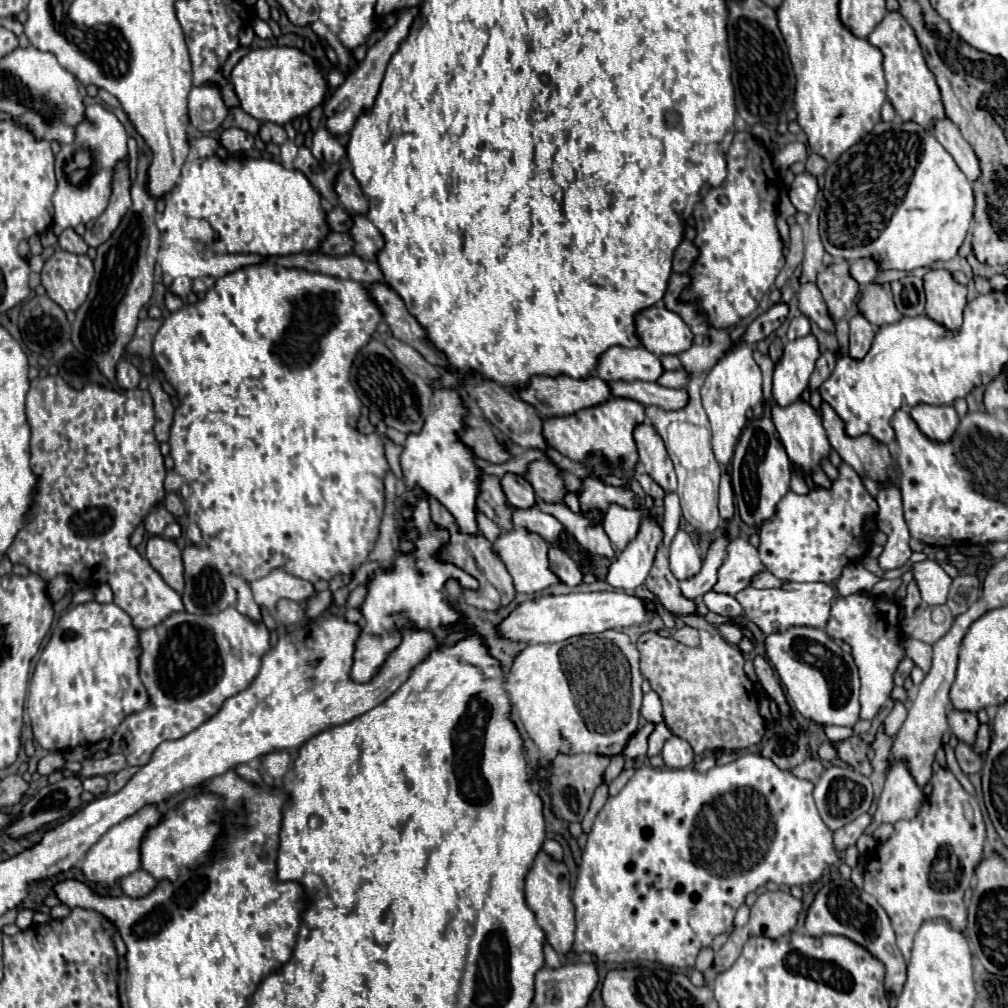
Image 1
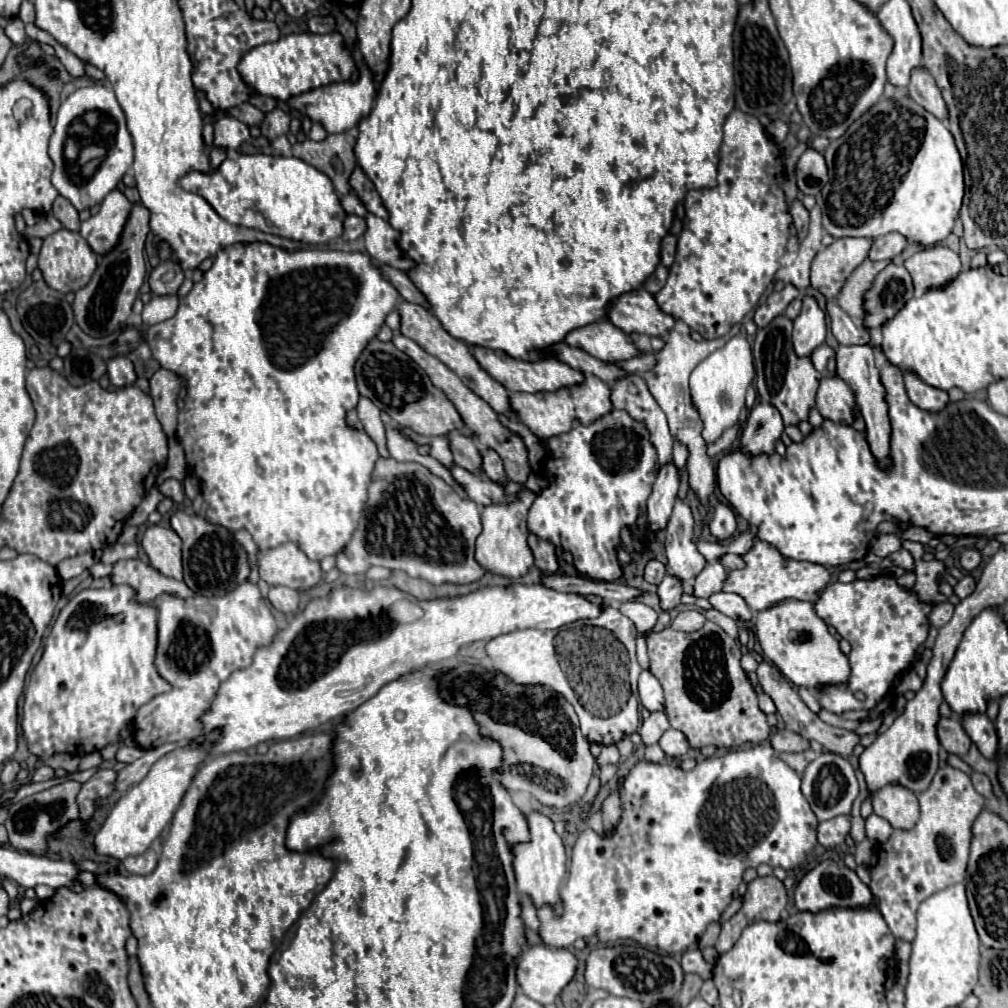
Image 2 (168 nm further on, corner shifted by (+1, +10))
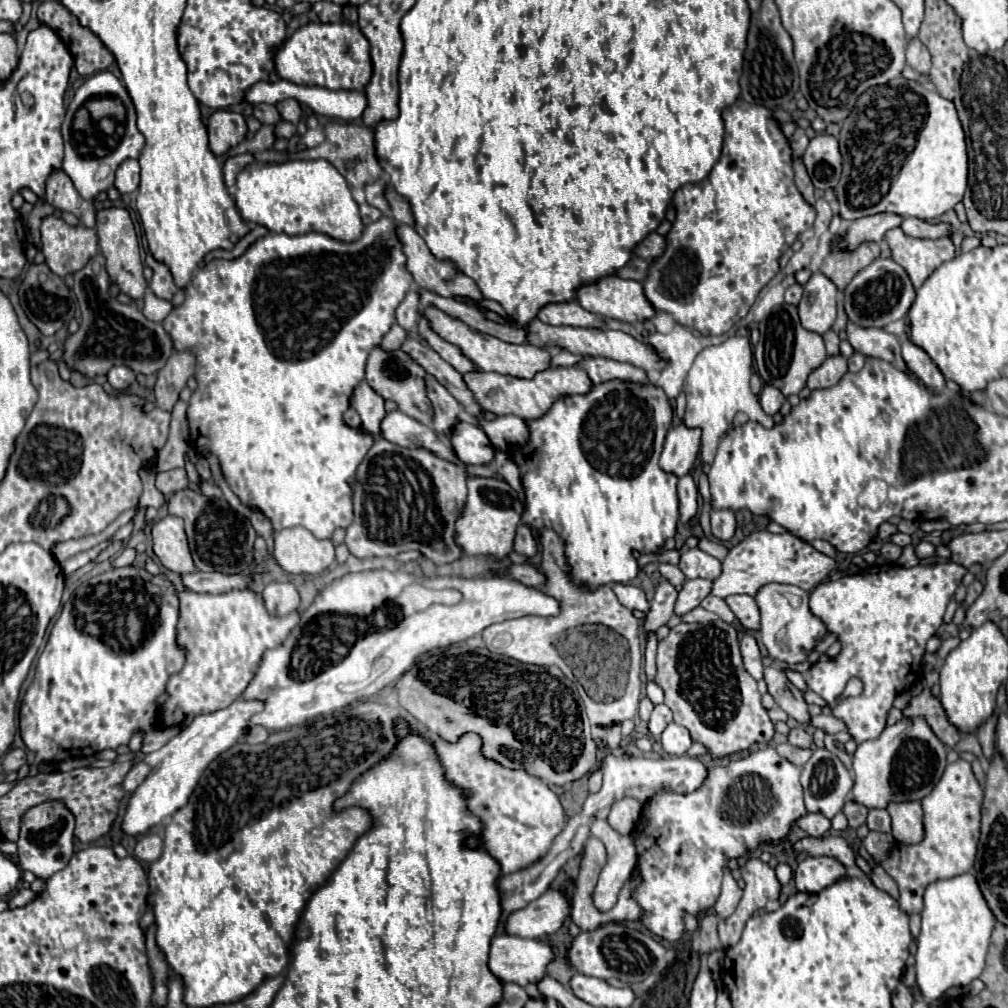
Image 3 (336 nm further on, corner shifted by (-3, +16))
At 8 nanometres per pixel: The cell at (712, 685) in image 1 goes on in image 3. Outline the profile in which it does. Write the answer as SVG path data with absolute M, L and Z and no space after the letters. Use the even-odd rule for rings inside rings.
M718 620L716 624L678 624L668 638L658 644L658 674L654 680L664 690L664 704L674 712L674 722L688 728L694 742L706 746L712 758L724 758L754 744L768 744L774 726L760 702L756 680L744 670L734 626Z

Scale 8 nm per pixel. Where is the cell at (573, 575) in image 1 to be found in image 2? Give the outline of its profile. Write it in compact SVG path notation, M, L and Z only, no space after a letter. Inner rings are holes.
M530 536L528 538L528 544L534 552L534 560L536 560L536 566L544 572L544 574L554 574L558 572L560 568L560 554L558 554L558 548L550 542L550 540L542 540L538 536Z

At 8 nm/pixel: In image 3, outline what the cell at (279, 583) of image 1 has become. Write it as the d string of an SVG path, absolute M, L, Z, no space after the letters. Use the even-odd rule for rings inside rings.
M294 526L274 536L274 556L290 574L320 574L334 562L334 544L332 540L318 540L302 526Z

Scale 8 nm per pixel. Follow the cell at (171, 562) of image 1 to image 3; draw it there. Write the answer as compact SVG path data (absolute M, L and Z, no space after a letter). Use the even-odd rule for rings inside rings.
M166 516L152 526L154 554L160 562L178 574L194 572L194 560L190 556L188 540L184 534L184 522L178 516Z

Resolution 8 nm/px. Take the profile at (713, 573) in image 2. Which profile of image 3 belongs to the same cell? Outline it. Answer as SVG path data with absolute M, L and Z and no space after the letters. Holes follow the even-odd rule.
M702 578L686 580L682 590L678 592L674 614L676 616L684 616L686 612L690 612L696 606L700 606L700 602L710 594L710 590L712 590L712 582L710 580L702 580Z

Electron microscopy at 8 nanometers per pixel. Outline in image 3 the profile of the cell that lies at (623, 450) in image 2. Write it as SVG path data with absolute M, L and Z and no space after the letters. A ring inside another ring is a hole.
M608 380L606 384L596 384L594 388L590 388L590 392L586 392L582 396L562 396L552 404L550 412L546 412L542 418L526 420L530 438L520 450L510 454L510 458L520 468L520 482L522 482L522 490L524 490L524 496L526 496L524 498L522 522L528 524L532 530L552 528L564 540L564 544L566 544L566 562L570 566L570 578L580 588L596 590L596 588L600 588L604 584L618 584L618 582L626 584L626 582L634 580L638 576L638 562L634 558L634 552L652 554L658 548L662 548L668 538L674 538L676 524L678 524L678 518L680 518L678 492L676 492L678 478L674 474L662 472L662 468L658 466L658 458L660 458L660 452L662 452L662 446L664 446L664 438L666 438L666 434L670 430L670 424L672 424L672 416L674 416L674 410L670 406L670 400L666 400L666 394L656 384L652 384L652 382L634 384L634 382L628 382L628 380L626 382L624 380Z

